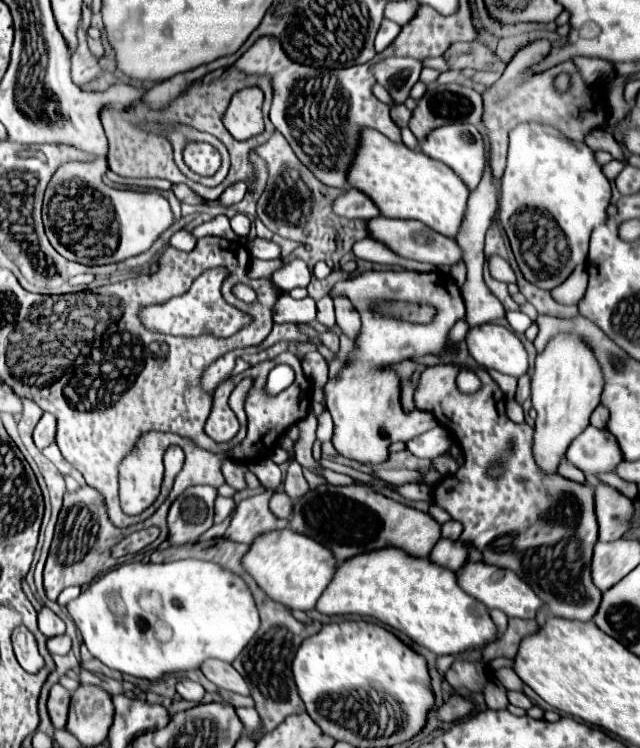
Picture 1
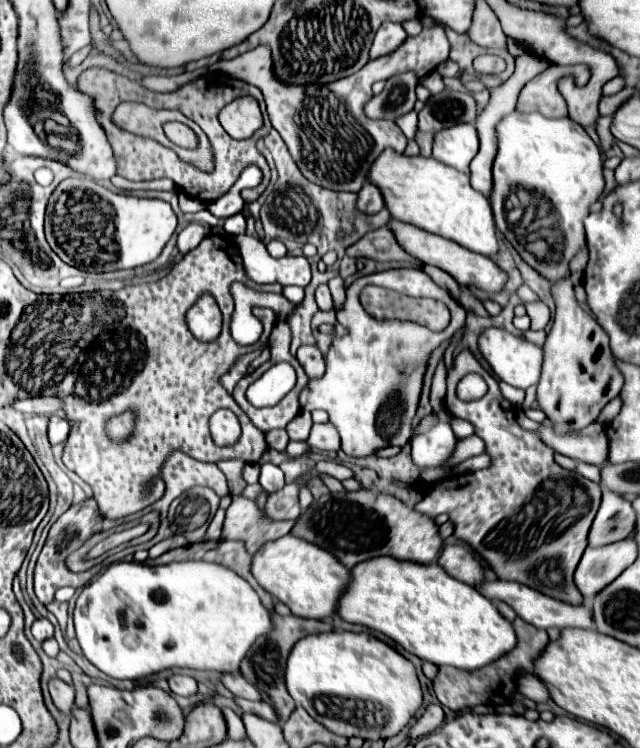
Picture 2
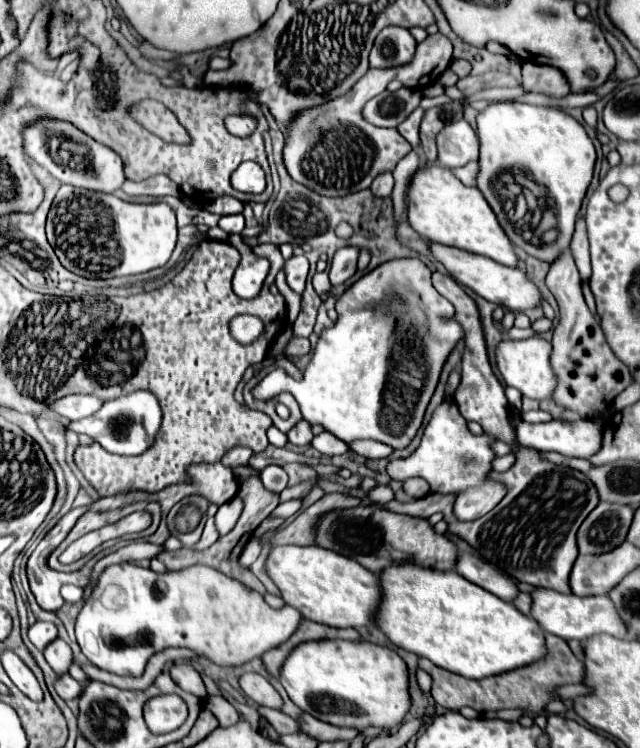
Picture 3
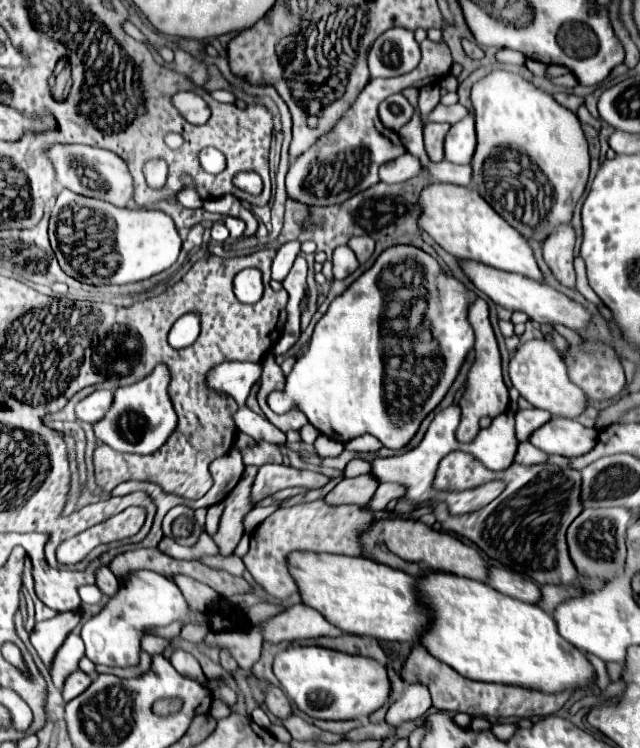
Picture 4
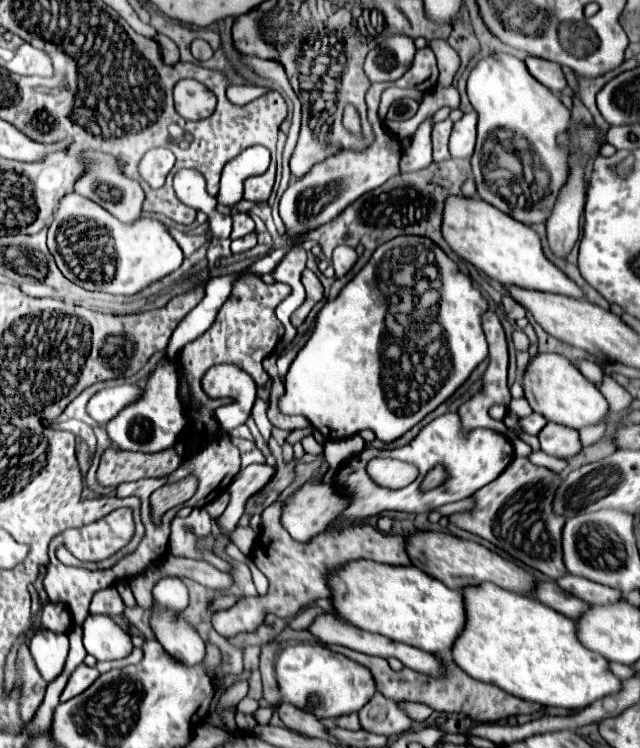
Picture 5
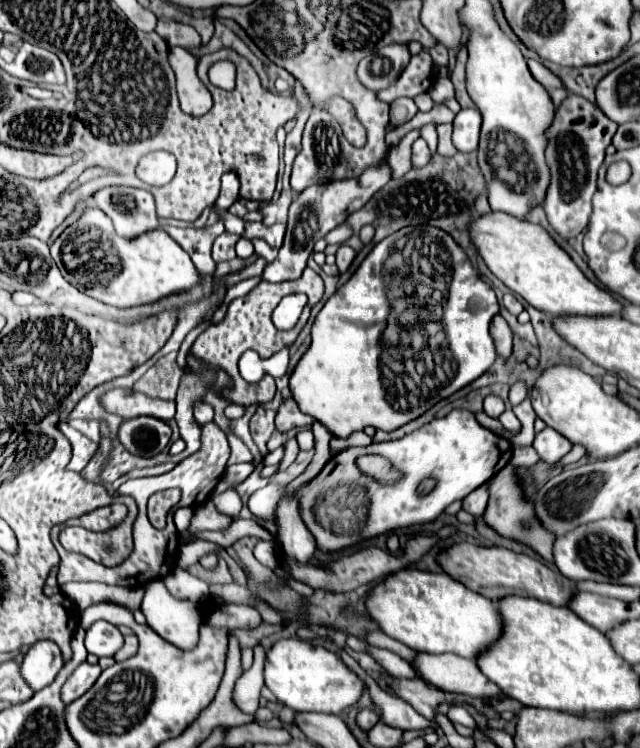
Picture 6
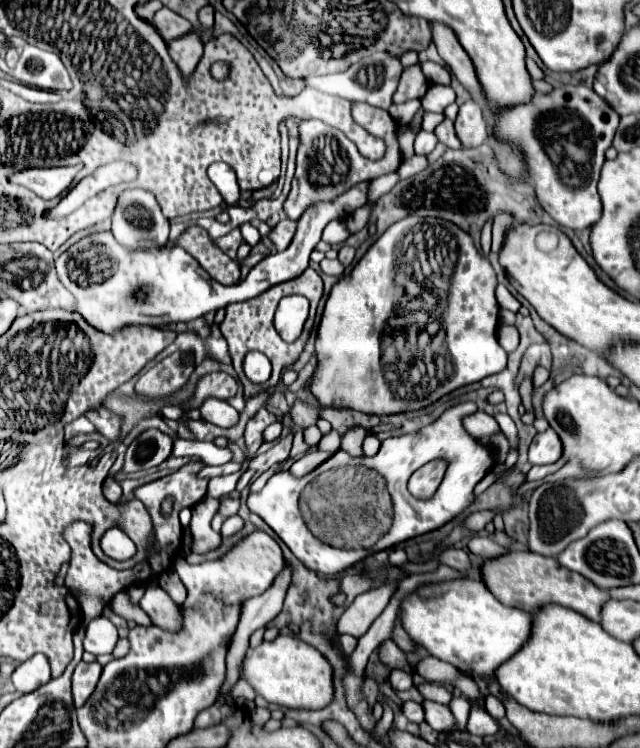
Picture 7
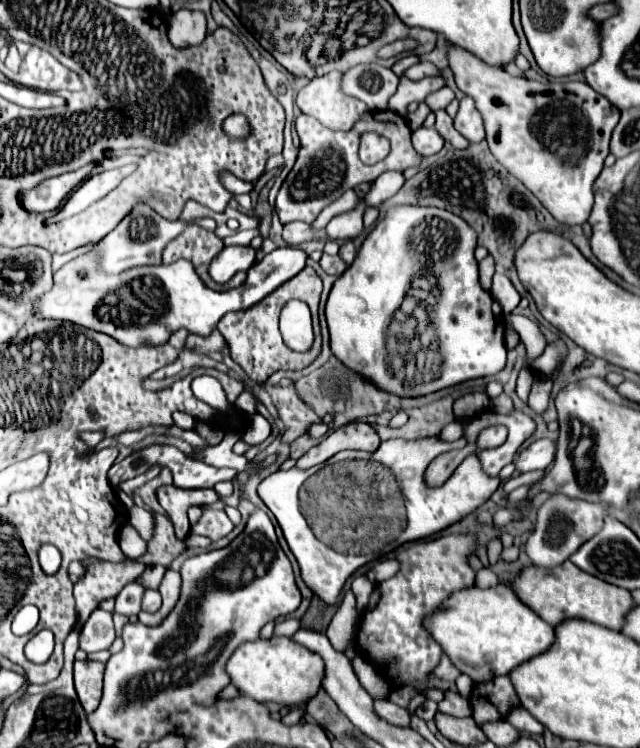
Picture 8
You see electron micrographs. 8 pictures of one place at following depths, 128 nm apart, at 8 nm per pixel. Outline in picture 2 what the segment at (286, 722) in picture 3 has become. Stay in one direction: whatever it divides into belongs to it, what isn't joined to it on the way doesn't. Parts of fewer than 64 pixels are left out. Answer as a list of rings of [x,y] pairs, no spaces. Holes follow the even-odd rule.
[[[234,698],[234,700],[236,700],[236,704],[238,704],[244,712],[250,712],[250,714],[256,714],[256,716],[260,716],[260,718],[266,718],[266,720],[276,722],[276,712],[274,712],[274,708],[272,708],[268,702],[264,702],[264,700],[252,702],[252,700],[242,700],[242,698]]]

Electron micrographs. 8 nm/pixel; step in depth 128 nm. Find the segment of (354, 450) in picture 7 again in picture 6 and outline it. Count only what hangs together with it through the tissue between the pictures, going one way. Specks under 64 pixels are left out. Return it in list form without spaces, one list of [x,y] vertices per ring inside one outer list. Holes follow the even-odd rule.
[[[396,234],[376,244],[352,278],[324,304],[312,324],[310,348],[290,374],[290,390],[298,408],[322,422],[338,438],[348,438],[366,426],[392,432],[422,416],[442,398],[474,382],[496,360],[494,342],[488,332],[490,320],[500,310],[496,294],[488,284],[478,280],[478,272],[448,234],[444,248],[452,256],[452,282],[444,302],[444,330],[448,340],[444,342],[446,346],[440,346],[442,356],[434,356],[434,366],[428,368],[422,364],[424,358],[408,354],[406,360],[402,348],[388,348],[384,344],[382,332],[384,326],[388,328],[390,306],[382,270],[394,242]],[[360,456],[356,460],[356,464],[362,470],[362,474],[374,478],[380,484],[394,484],[394,482],[398,482],[402,478],[402,472],[396,470],[388,460],[382,460],[380,456]]]

